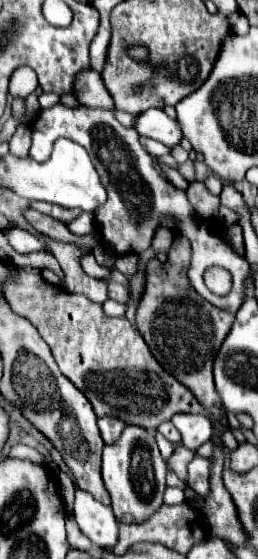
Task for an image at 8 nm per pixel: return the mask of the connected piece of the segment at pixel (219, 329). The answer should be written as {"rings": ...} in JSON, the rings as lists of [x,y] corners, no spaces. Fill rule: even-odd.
{"rings":[[[174,240],[166,264],[156,258],[146,264],[146,284],[136,308],[136,326],[146,344],[150,346],[154,358],[162,362],[162,368],[174,374],[184,386],[194,390],[202,406],[206,406],[212,414],[220,416],[226,424],[226,418],[220,412],[220,398],[214,390],[212,362],[218,346],[222,344],[222,338],[226,338],[232,326],[232,316],[228,310],[220,310],[210,302],[202,300],[200,294],[192,288],[188,280],[190,258],[190,242]]]}

